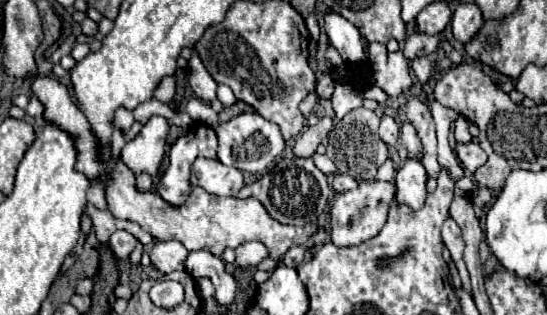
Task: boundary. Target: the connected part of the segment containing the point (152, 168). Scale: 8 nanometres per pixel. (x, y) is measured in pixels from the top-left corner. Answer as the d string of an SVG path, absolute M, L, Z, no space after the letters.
M151 117L141 133L127 141L121 153L121 161L133 171L133 175L149 173L151 177L157 175L159 165L165 157L165 143L167 143L169 123L163 117Z

